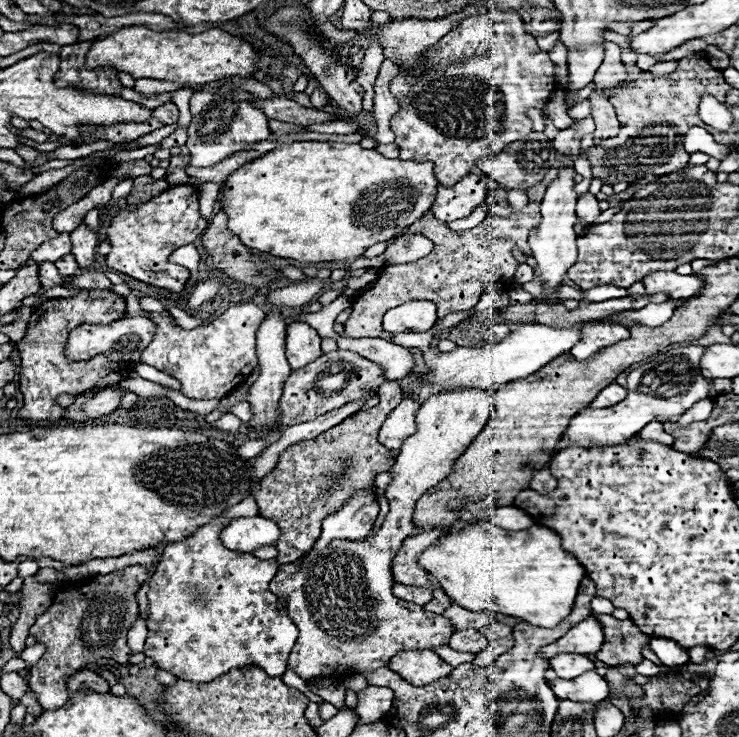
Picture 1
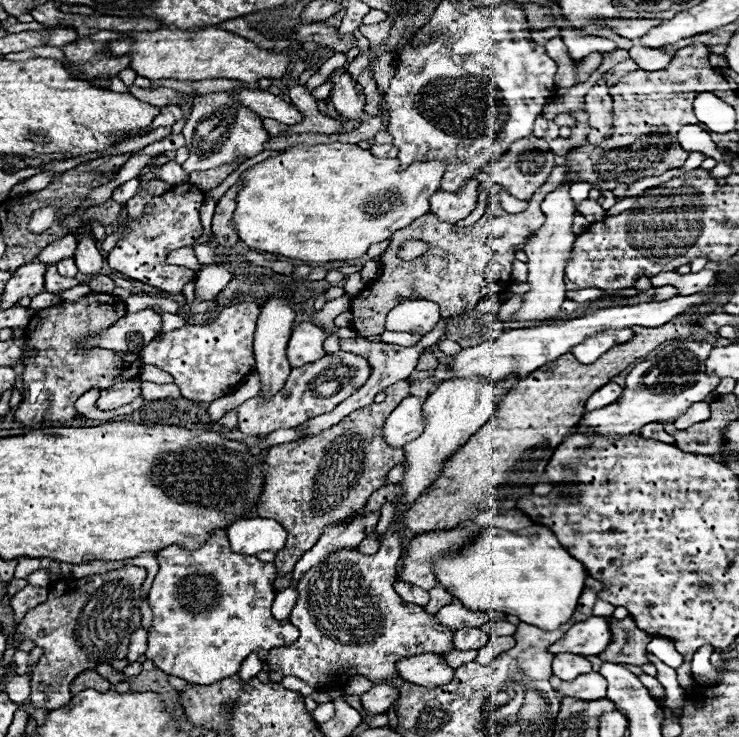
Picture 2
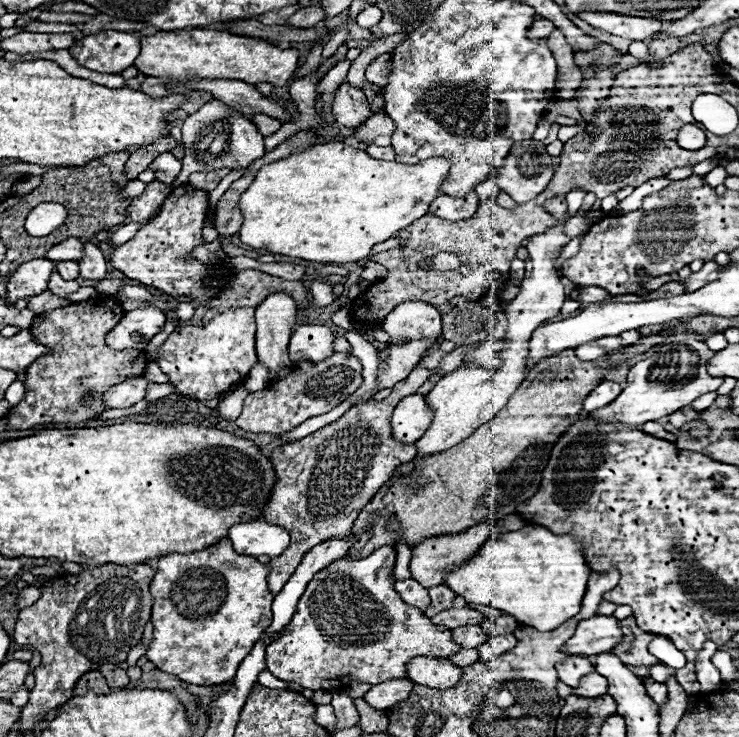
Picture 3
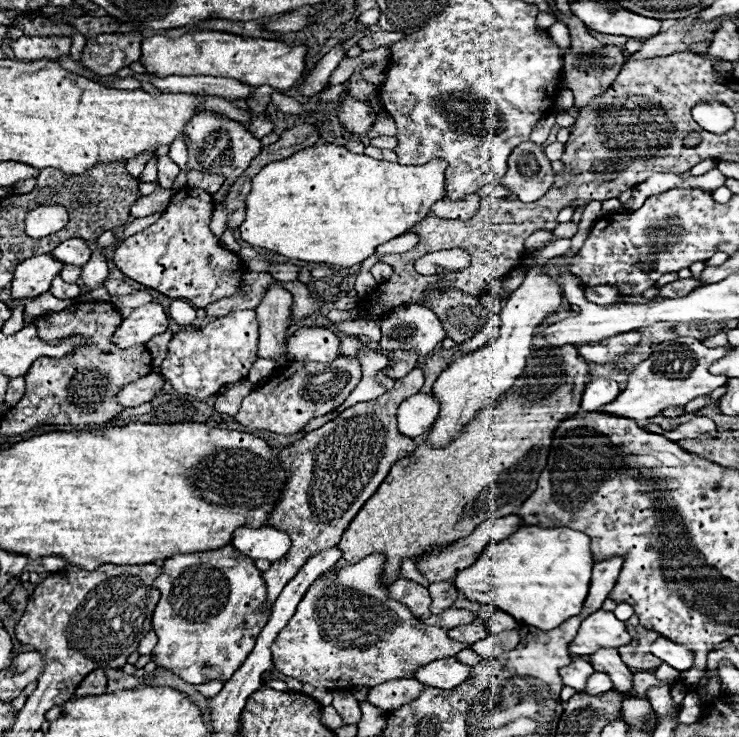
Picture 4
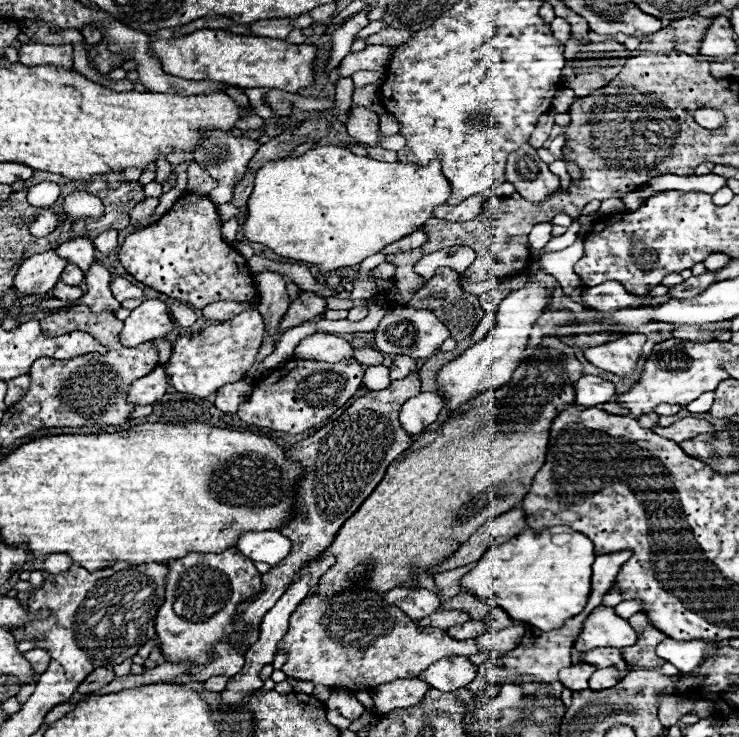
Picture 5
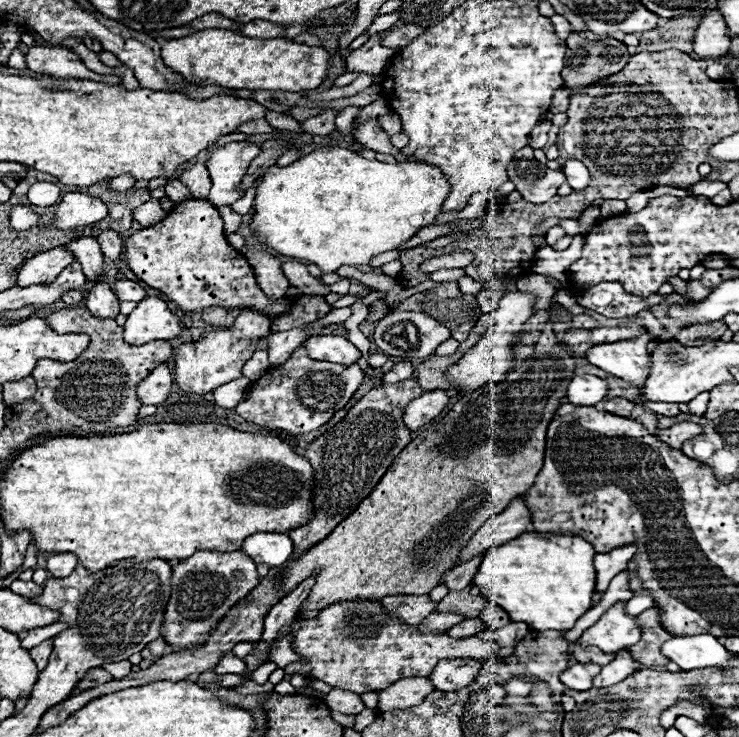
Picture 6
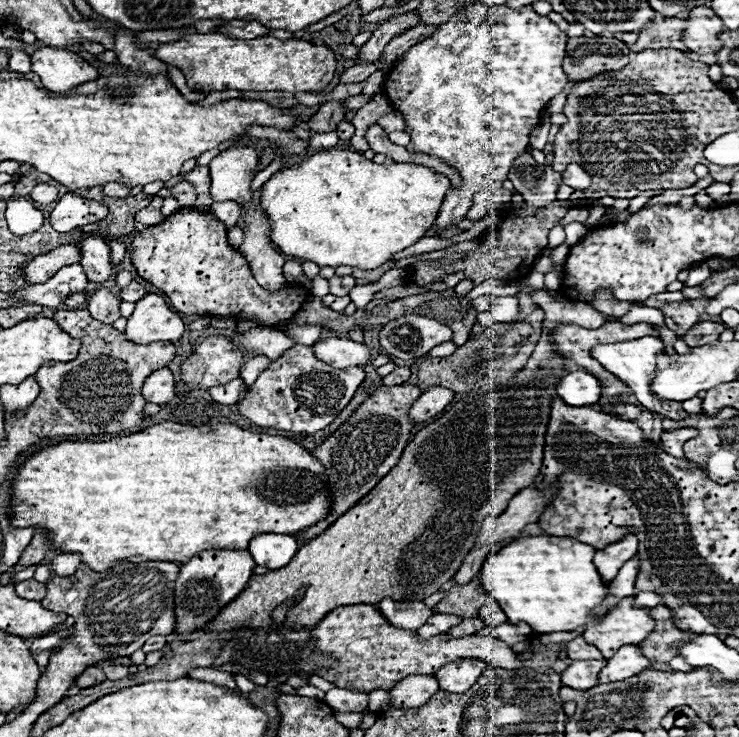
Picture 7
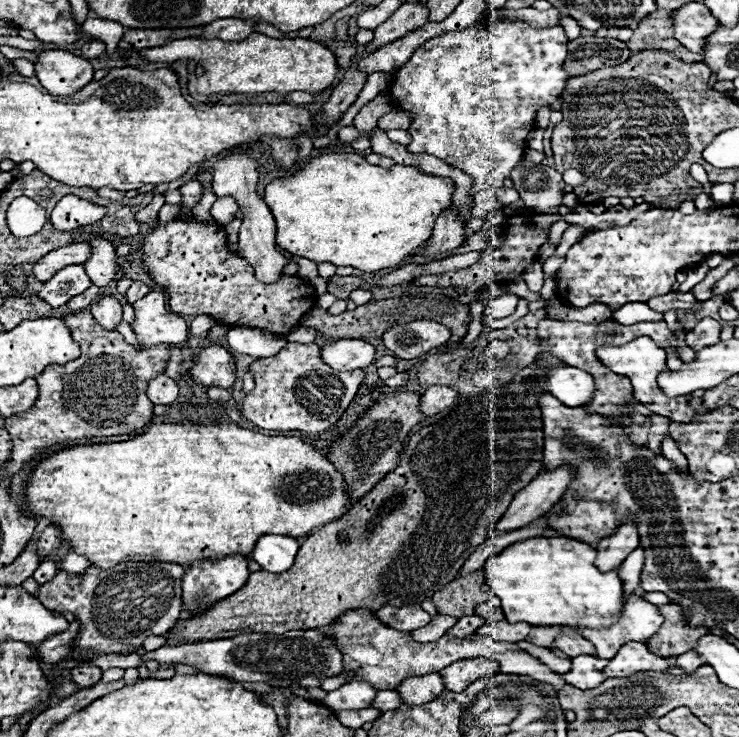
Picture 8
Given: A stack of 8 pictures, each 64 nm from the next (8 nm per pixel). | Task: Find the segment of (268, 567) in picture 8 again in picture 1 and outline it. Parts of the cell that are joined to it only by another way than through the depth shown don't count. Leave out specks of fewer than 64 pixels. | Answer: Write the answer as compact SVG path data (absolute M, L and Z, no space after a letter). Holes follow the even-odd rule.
M262 516L254 518L234 518L220 534L222 542L236 552L254 552L262 546L276 546L280 538L280 528L276 522Z

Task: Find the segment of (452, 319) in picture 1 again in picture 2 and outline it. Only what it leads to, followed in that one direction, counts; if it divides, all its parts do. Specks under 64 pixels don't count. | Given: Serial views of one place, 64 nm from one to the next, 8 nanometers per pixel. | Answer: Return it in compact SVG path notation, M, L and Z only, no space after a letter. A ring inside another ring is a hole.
M442 318L442 320L438 322L438 328L436 328L434 332L430 332L430 334L422 336L422 340L420 340L420 342L416 342L414 346L396 346L396 344L384 344L384 342L370 342L370 340L366 340L366 338L342 340L342 350L346 350L346 352L356 352L356 354L366 356L366 358L370 360L370 364L372 364L372 376L368 378L368 382L366 382L366 384L358 390L358 392L354 392L348 400L344 400L344 402L342 402L336 410L332 410L330 414L322 414L322 416L318 416L314 422L304 424L304 426L306 426L306 434L304 434L304 436L318 434L318 432L322 432L322 430L330 428L332 424L338 424L338 420L340 420L340 418L344 418L344 416L348 416L350 412L354 412L356 408L362 408L364 404L372 402L372 398L374 398L378 392L382 392L384 388L388 388L388 386L392 386L392 384L396 384L396 382L400 382L400 380L406 380L406 378L414 372L414 368L416 368L416 362L418 362L420 354L422 354L424 350L428 350L430 346L438 344L438 340L442 338L444 326L446 326L446 318Z

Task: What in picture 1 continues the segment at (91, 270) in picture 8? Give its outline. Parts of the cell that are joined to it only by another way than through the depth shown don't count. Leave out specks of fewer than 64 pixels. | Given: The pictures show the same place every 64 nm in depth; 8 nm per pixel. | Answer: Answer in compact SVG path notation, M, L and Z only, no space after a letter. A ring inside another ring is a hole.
M60 234L58 238L48 240L46 244L42 244L36 252L32 252L32 260L36 264L44 262L44 260L60 260L60 256L66 256L72 252L72 242L70 242L70 234Z

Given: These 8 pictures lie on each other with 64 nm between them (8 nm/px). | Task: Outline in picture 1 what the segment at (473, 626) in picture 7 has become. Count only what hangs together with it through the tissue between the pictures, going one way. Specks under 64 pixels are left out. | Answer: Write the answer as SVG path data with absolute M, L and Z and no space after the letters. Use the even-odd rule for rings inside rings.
M460 630L460 632L454 632L450 638L450 648L460 650L460 652L476 654L476 652L484 650L486 644L488 644L488 640L478 630Z

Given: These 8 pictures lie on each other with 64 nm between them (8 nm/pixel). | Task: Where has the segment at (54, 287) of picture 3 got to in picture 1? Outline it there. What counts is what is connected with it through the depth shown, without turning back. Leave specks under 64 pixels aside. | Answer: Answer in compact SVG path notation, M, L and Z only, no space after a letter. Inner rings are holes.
M42 262L40 264L40 280L42 280L42 288L50 290L54 286L62 286L64 284L64 276L60 276L56 272L56 266L52 262Z

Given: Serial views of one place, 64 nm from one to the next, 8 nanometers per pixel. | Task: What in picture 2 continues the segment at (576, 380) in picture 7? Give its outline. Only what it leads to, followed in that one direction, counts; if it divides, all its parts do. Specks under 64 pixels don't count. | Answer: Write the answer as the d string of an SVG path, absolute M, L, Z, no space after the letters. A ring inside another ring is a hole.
M608 382L608 384L604 384L604 388L596 390L592 398L586 400L586 406L584 406L584 408L586 408L588 412L590 412L590 410L596 410L596 408L604 408L606 404L616 402L620 396L622 396L622 386L618 386L618 384L614 384L614 382Z

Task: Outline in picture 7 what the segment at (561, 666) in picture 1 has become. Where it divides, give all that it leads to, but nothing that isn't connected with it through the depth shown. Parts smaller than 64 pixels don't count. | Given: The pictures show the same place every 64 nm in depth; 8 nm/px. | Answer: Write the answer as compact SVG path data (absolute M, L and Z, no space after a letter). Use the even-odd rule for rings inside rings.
M574 660L568 670L564 670L562 684L570 686L574 690L588 690L598 684L598 672L604 668L606 660Z

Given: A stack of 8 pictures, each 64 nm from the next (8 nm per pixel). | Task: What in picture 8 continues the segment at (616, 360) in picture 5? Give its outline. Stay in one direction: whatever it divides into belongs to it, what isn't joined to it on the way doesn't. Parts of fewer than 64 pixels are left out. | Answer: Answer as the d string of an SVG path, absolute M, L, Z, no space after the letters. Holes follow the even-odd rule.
M642 336L638 340L632 340L628 344L622 344L622 346L600 346L596 350L596 356L608 366L612 368L616 374L622 374L622 376L628 376L632 386L634 386L634 392L636 392L636 400L640 400L640 404L644 404L648 410L652 410L654 414L660 414L660 416L668 416L672 422L692 422L692 420L698 420L702 414L708 414L712 412L712 408L690 408L688 406L688 400L690 396L678 396L678 398L670 398L670 396L664 396L664 392L660 392L658 384L656 384L656 376L660 372L664 372L666 368L666 352L662 348L658 348L648 336Z

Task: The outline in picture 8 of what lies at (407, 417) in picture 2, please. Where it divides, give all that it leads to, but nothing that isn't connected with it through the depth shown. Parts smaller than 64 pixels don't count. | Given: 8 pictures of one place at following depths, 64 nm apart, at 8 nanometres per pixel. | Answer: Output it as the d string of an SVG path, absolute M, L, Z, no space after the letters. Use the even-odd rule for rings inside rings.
M432 386L424 392L422 400L420 400L420 410L426 414L426 416L434 416L450 406L454 406L458 398L458 392L454 388L448 388L448 386Z

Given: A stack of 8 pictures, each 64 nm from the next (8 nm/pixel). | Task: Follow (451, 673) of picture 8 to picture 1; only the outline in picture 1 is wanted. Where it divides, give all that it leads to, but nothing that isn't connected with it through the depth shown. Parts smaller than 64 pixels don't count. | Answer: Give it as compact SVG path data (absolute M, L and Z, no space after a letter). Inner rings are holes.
M432 650L402 652L392 658L390 670L414 686L428 686L444 676L450 676L452 672L452 668Z

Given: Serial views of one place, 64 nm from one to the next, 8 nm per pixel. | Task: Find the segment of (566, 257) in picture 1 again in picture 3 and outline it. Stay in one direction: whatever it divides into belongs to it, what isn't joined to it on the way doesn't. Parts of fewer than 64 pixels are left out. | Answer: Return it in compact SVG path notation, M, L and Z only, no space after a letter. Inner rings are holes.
M554 198L544 204L548 212L552 212L558 220L558 224L538 236L532 236L530 244L526 246L530 256L526 260L526 274L520 284L520 292L506 308L506 336L502 340L504 348L500 348L498 356L502 360L500 368L484 368L476 364L462 364L460 368L444 374L440 382L432 388L432 392L426 396L430 408L434 410L434 420L426 434L416 440L418 458L444 452L452 446L456 446L460 440L464 440L470 432L474 432L476 426L484 424L492 418L514 394L518 384L524 380L526 374L526 358L528 358L528 336L548 318L560 314L560 308L566 300L564 286L560 282L560 276L556 274L556 258L560 254L560 248L570 242L568 236L562 234L562 226L566 222L566 200Z

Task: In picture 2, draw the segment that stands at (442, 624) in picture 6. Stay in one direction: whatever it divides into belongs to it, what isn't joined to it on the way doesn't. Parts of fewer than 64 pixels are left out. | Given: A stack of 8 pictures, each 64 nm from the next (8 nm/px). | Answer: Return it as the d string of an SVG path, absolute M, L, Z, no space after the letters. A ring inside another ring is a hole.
M448 604L444 608L438 610L436 614L436 620L452 630L456 628L482 628L486 622L490 622L490 618L495 618L496 620L507 620L507 615L500 612L498 616L488 616L486 612L474 612L474 610L468 610L460 604Z

